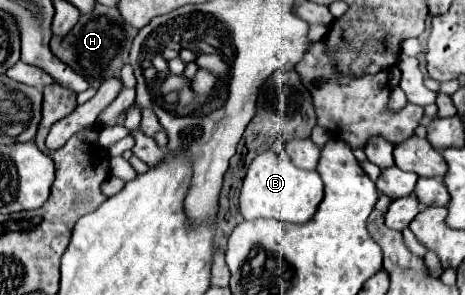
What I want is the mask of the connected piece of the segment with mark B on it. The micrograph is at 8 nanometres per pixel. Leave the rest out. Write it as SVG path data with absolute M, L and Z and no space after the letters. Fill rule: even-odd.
M270 147L266 151L262 151L248 167L248 173L246 173L244 183L242 183L242 193L240 193L240 213L244 215L244 219L274 217L274 219L284 221L284 223L306 223L316 213L316 209L322 201L322 193L324 193L324 183L316 171L306 171L306 169L292 165L290 157L284 151L276 153Z

